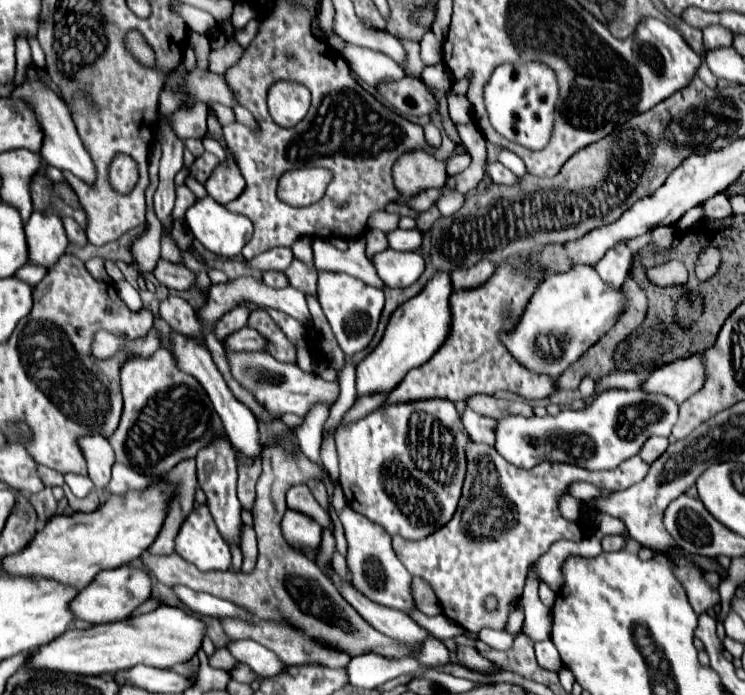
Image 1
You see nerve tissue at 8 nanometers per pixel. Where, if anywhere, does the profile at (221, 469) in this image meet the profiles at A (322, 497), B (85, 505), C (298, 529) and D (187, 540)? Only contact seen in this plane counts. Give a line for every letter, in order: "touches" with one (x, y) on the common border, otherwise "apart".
A: apart
B: apart
C: apart
D: touches (216, 526)

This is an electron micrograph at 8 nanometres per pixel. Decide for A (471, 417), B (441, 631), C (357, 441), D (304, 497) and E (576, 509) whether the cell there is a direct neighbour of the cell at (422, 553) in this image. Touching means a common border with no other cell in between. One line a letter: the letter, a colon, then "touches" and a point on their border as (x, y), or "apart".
A: touches (483, 443)
B: touches (455, 622)
C: touches (455, 509)
D: apart
E: touches (561, 513)

